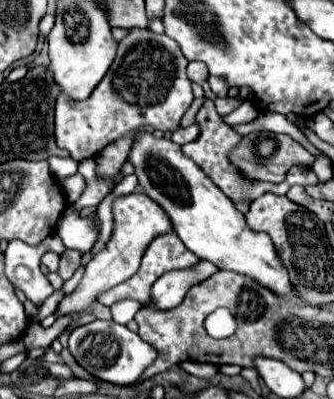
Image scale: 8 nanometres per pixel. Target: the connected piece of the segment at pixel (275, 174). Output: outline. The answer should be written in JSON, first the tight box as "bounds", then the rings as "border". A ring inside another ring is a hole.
{"bounds":[228,133,314,183],"border":[[[250,133],[246,137],[242,137],[242,141],[228,153],[230,163],[246,177],[252,181],[270,181],[270,183],[282,183],[286,179],[286,173],[290,167],[294,167],[294,163],[306,163],[308,167],[314,163],[314,155],[310,155],[300,143],[296,143],[290,135],[278,135],[278,133]],[[262,139],[272,139],[274,141],[274,153],[270,157],[260,157],[256,147]]]}

